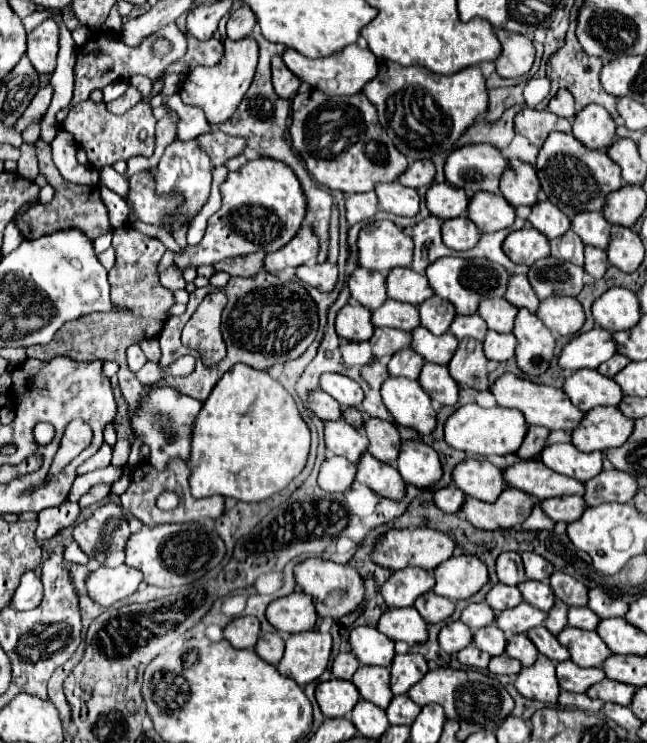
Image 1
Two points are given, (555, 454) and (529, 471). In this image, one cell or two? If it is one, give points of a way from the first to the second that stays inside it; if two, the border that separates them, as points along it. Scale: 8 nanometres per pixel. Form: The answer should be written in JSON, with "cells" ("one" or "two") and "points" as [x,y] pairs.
{"cells":"two","points":[[539,458],[551,470],[584,483]]}

